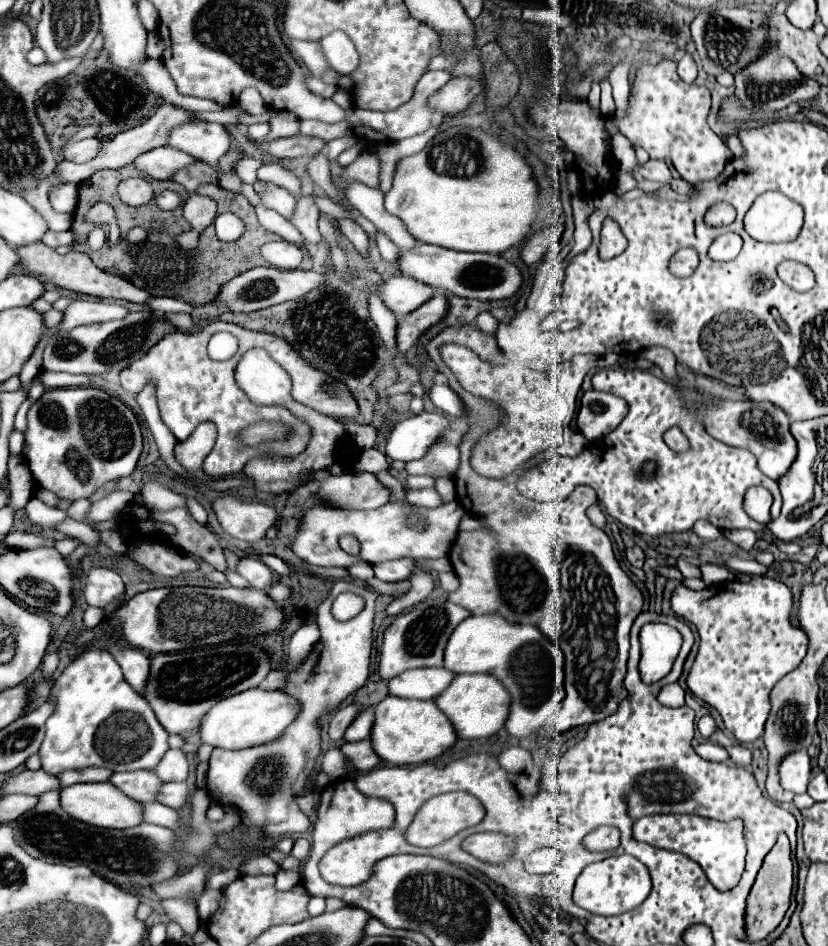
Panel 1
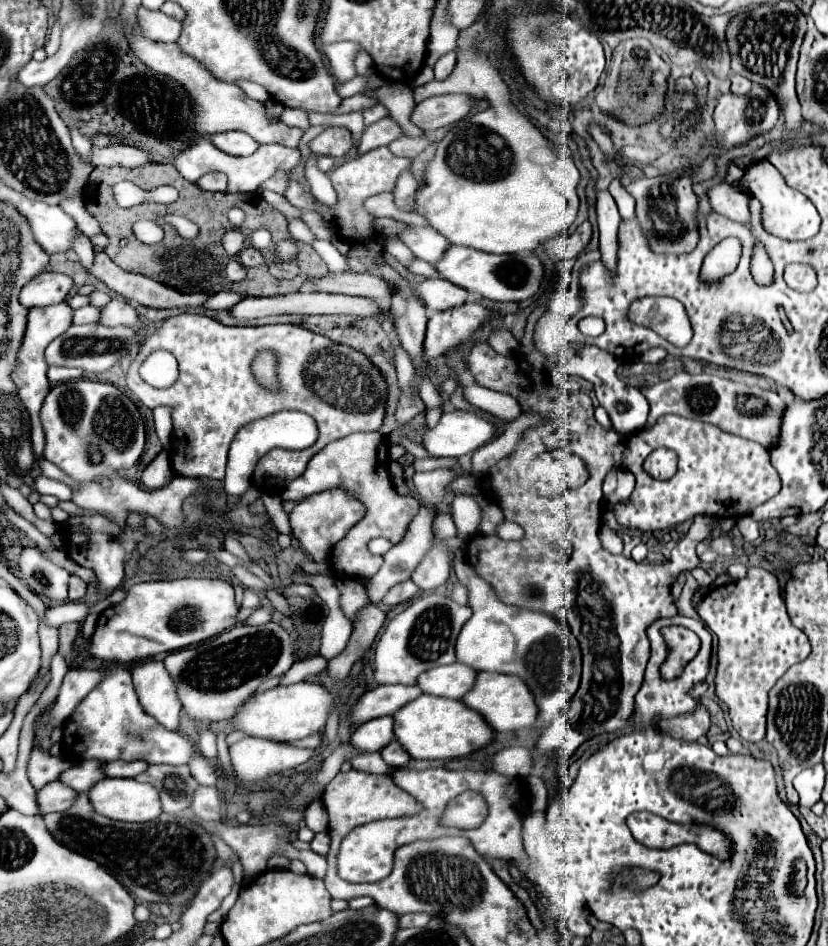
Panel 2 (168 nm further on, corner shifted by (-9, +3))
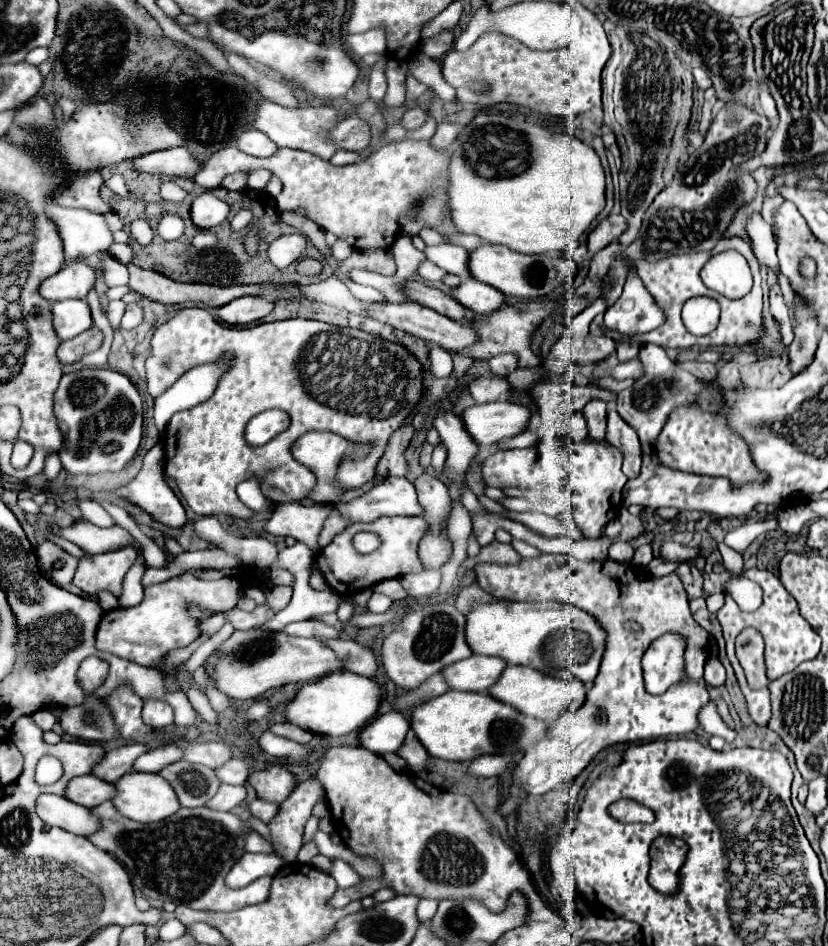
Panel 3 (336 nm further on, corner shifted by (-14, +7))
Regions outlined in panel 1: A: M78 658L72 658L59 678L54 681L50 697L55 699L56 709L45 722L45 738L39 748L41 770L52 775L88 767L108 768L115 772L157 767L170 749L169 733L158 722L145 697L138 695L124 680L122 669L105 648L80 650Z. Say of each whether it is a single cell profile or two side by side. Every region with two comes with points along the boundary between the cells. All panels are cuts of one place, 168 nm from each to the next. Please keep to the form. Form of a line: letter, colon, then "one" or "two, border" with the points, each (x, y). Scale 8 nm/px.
A: one

